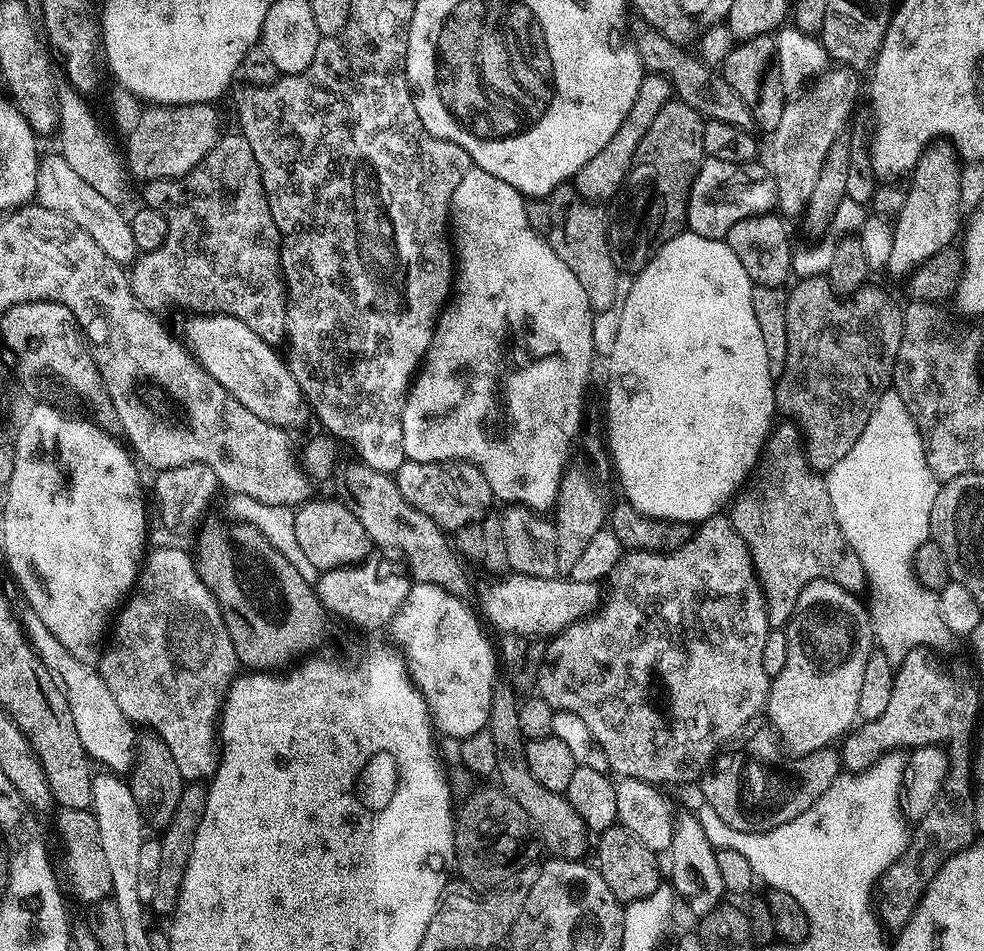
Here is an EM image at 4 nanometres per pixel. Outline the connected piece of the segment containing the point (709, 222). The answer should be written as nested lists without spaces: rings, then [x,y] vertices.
[[[705,159],[692,180],[686,215],[687,231],[711,240],[724,240],[736,222],[751,216],[771,213],[776,208],[776,181],[771,175],[764,174],[761,180],[755,180],[744,172],[747,171],[739,164]]]

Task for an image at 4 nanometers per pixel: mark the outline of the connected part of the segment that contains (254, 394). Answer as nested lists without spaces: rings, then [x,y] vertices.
[[[192,314],[187,318],[182,335],[184,347],[204,367],[206,374],[210,374],[210,378],[218,378],[218,382],[226,386],[229,394],[238,398],[250,414],[283,429],[287,429],[288,424],[300,424],[309,419],[306,401],[285,359],[281,353],[279,356],[275,352],[277,349],[273,345],[250,330],[244,320],[219,314]]]

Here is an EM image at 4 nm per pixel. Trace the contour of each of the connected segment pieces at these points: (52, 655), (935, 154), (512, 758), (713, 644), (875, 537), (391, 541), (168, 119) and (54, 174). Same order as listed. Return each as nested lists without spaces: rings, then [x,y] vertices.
[[[24,606],[21,609],[21,612],[18,612],[18,620],[22,625],[22,631],[37,659],[63,690],[66,702],[70,706],[70,714],[74,714],[78,738],[82,738],[82,746],[87,750],[89,757],[107,771],[117,774],[131,773],[138,759],[137,729],[132,721],[126,718],[126,714],[122,714],[118,702],[114,702],[110,686],[106,686],[106,682],[93,665],[81,662],[70,654],[66,646],[62,646],[62,642],[58,642],[58,638],[54,638],[54,634],[46,630],[42,618],[38,618],[38,614],[34,614],[32,608]]]
[[[930,146],[920,156],[910,174],[912,185],[904,196],[904,205],[901,206],[900,213],[892,224],[892,245],[886,269],[887,275],[907,277],[916,269],[923,267],[927,260],[934,258],[934,254],[938,254],[955,241],[952,239],[960,228],[960,212],[962,213],[961,171],[961,165],[949,147]]]
[[[497,687],[492,698],[492,710],[486,731],[490,738],[494,738],[494,746],[498,753],[496,776],[499,787],[503,788],[507,796],[514,798],[514,802],[518,802],[522,810],[526,810],[526,814],[536,825],[536,834],[540,837],[541,845],[547,851],[549,848],[553,857],[566,860],[581,859],[585,855],[584,847],[590,839],[589,833],[578,814],[574,814],[574,806],[570,806],[567,795],[546,790],[546,786],[542,786],[538,778],[530,774],[526,766],[526,741],[522,734],[522,726],[518,726],[518,696],[511,687]]]
[[[717,514],[708,520],[699,521],[698,527],[693,531],[691,538],[685,544],[678,546],[678,550],[670,550],[669,552],[633,552],[631,550],[625,551],[621,556],[620,561],[614,566],[614,570],[609,574],[606,581],[606,595],[603,597],[602,603],[589,615],[587,618],[572,621],[569,628],[557,631],[556,635],[551,637],[546,644],[546,658],[540,667],[540,673],[536,679],[536,688],[538,695],[542,697],[545,702],[556,709],[557,712],[569,712],[570,714],[578,714],[578,718],[582,718],[582,722],[586,722],[586,727],[590,729],[590,734],[594,734],[594,738],[602,746],[602,750],[608,759],[608,767],[617,777],[620,778],[638,778],[642,782],[650,782],[657,786],[668,786],[664,784],[692,784],[695,785],[697,781],[709,769],[713,767],[714,761],[721,755],[720,747],[723,744],[728,744],[756,715],[765,711],[768,703],[768,690],[770,687],[770,677],[766,674],[766,666],[762,664],[762,652],[766,647],[770,625],[768,623],[768,601],[765,599],[765,591],[762,587],[761,579],[758,575],[757,567],[752,563],[752,554],[750,549],[746,546],[746,542],[742,540],[738,534],[738,530],[734,530],[731,519],[727,515]]]
[[[895,390],[885,392],[877,402],[876,409],[870,414],[870,422],[866,422],[866,430],[862,430],[862,438],[854,442],[854,450],[850,450],[838,466],[826,473],[826,479],[830,506],[834,506],[838,526],[862,562],[870,592],[872,588],[873,594],[880,599],[876,612],[871,613],[875,643],[893,666],[899,666],[912,648],[935,645],[936,632],[944,632],[944,623],[938,610],[937,593],[924,588],[913,573],[915,552],[930,540],[930,510],[934,506],[938,481],[928,469],[922,438],[910,410],[906,410],[906,402],[902,402]]]
[[[352,458],[349,464],[335,469],[334,481],[340,487],[339,499],[362,522],[362,530],[366,530],[369,541],[376,544],[381,553],[402,561],[409,576],[418,584],[442,586],[444,590],[455,596],[464,598],[469,595],[468,578],[464,574],[463,561],[454,549],[453,543],[446,537],[445,529],[440,528],[422,510],[414,510],[406,498],[402,498],[402,490],[398,490],[395,479],[387,472],[379,472],[370,466],[361,464],[359,459]]]
[[[158,104],[145,107],[140,113],[138,126],[134,126],[134,130],[126,136],[128,139],[127,171],[129,168],[140,182],[147,182],[173,180],[176,176],[184,176],[190,170],[194,170],[194,166],[198,166],[198,162],[202,162],[202,158],[210,154],[210,150],[220,141],[222,135],[220,116],[214,109],[212,104]]]
[[[53,154],[39,161],[34,200],[46,210],[54,210],[70,218],[70,222],[78,222],[78,226],[82,226],[82,230],[86,230],[86,234],[90,234],[90,238],[94,238],[94,242],[98,242],[98,246],[102,246],[103,252],[110,254],[114,262],[125,266],[133,263],[134,234],[128,225],[129,217],[123,216],[125,213],[121,208],[114,206],[112,202],[102,198],[102,194],[97,194],[86,182],[82,182],[82,178],[74,174],[70,162],[66,162],[64,156]]]

